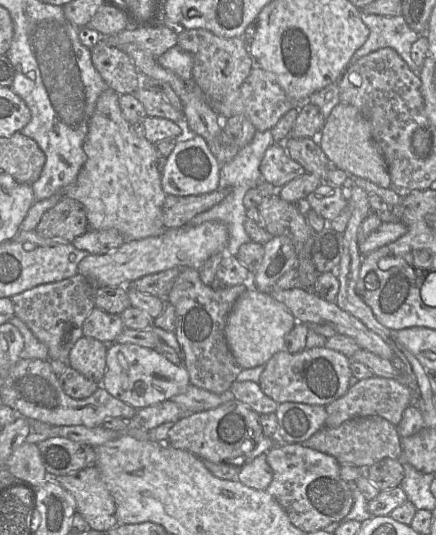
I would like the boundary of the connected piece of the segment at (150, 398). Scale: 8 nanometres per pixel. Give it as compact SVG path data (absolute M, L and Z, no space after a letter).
M107 344L106 369L101 386L113 397L135 409L148 407L180 394L190 384L184 366L177 366L155 349L136 344Z

